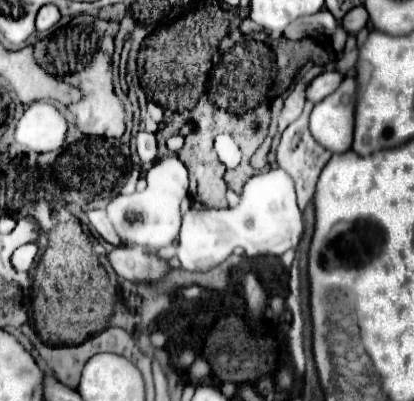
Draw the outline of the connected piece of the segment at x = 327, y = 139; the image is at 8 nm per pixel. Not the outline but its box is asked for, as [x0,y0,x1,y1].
[310,76,356,152]

